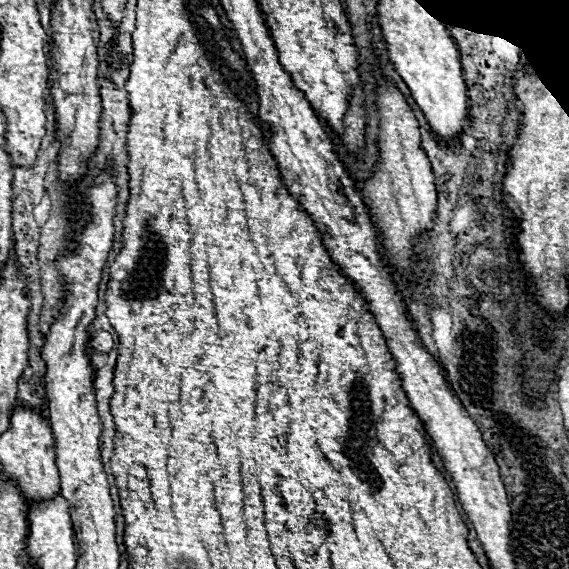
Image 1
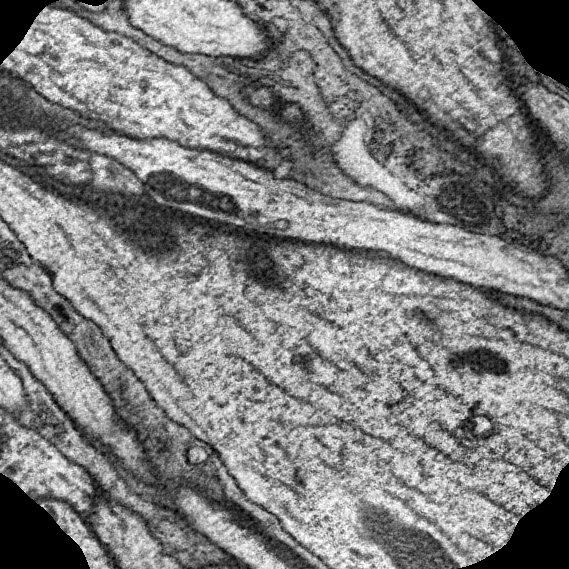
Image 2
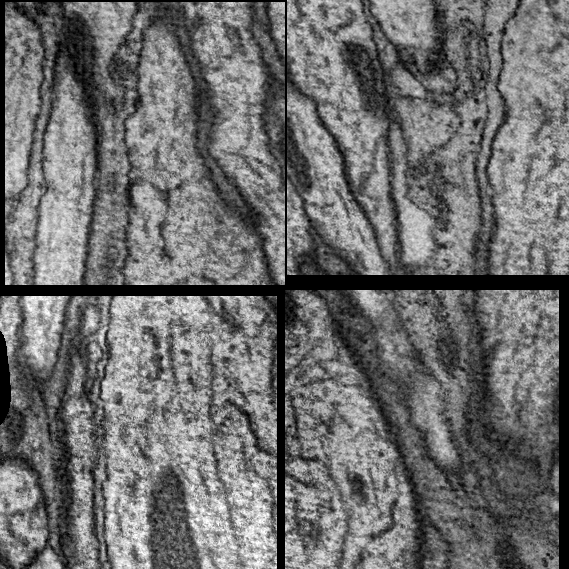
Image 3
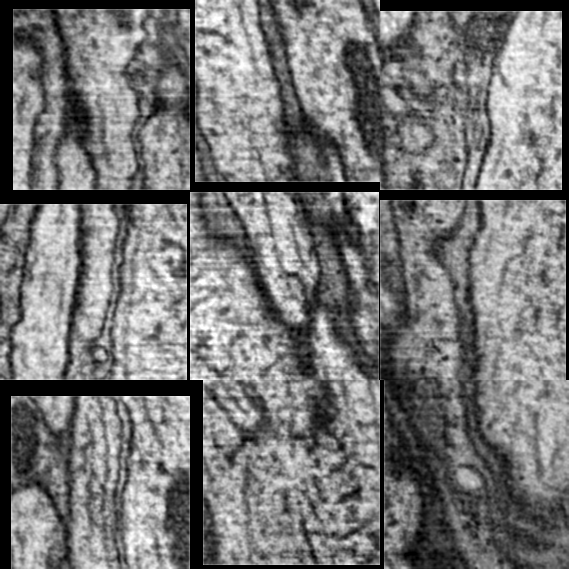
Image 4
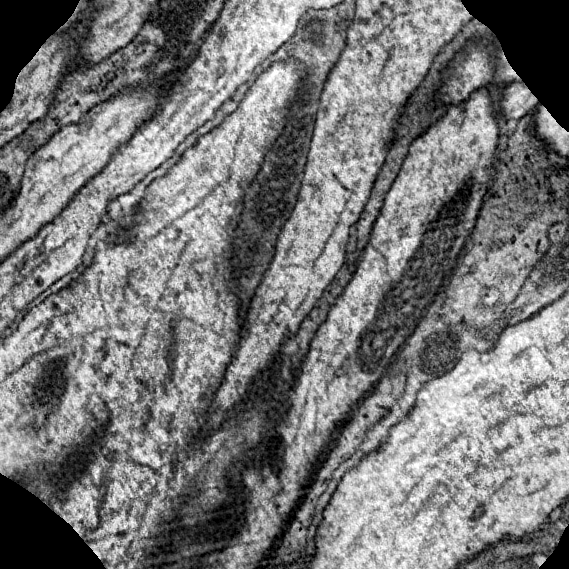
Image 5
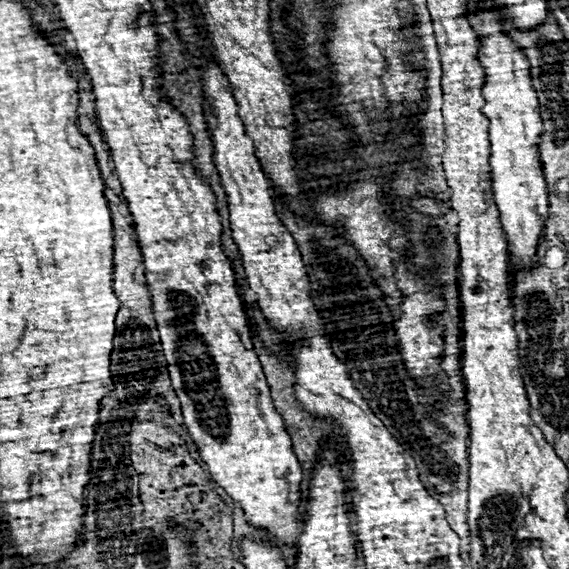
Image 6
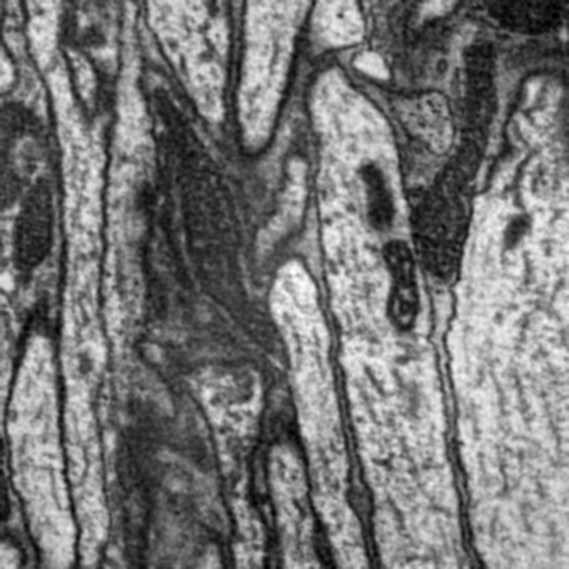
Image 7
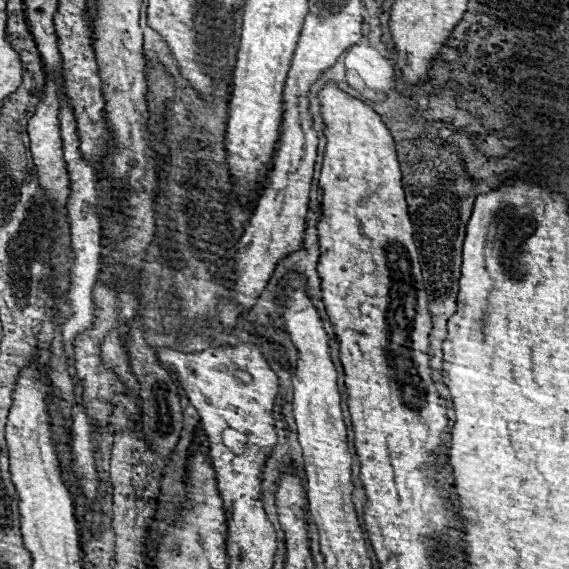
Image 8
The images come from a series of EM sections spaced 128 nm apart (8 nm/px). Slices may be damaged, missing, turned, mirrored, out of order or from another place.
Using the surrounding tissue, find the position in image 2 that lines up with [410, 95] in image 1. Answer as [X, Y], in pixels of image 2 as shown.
[237, 62]

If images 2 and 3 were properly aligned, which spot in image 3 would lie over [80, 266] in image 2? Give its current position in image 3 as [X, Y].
[159, 127]

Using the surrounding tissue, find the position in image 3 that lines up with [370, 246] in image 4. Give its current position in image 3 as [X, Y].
[372, 234]

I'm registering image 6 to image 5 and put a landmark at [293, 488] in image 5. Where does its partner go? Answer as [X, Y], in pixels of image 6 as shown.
[127, 155]

